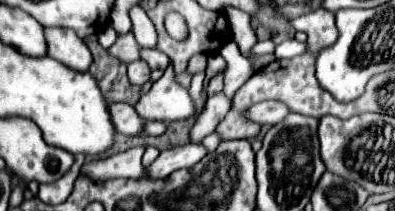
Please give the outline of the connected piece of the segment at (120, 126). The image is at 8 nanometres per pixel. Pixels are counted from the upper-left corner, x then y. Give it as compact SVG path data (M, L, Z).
M109 103L111 123L115 125L115 131L121 135L139 135L143 129L143 119L135 113L135 109L127 103Z

